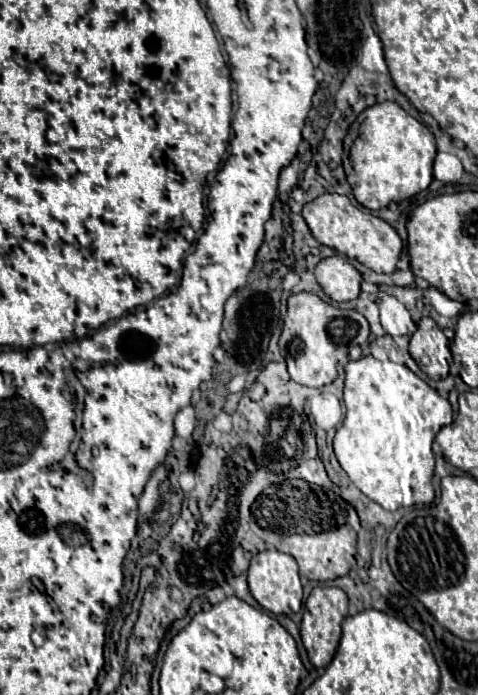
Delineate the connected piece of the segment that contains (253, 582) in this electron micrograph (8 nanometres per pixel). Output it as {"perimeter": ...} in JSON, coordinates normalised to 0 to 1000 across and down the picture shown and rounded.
{"perimeter":[[[552,780],[552,794],[536,797],[519,820],[519,843],[536,866],[569,883],[615,883],[632,875],[632,840],[623,829],[623,812],[607,797],[577,791],[569,783]]]}

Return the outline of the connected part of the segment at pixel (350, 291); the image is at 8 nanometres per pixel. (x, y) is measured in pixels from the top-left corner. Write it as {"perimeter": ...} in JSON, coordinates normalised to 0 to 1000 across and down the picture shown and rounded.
{"perimeter":[[[711,368],[678,371],[661,383],[661,403],[678,423],[703,435],[728,435],[753,423],[753,391]]]}

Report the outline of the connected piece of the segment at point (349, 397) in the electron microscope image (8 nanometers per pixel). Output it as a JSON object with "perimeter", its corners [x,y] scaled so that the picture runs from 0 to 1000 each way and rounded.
{"perimeter":[[[762,512],[724,524],[720,581],[724,599],[699,627],[699,650],[728,682],[728,688],[782,722],[808,734],[833,734],[841,728],[900,725],[908,719],[908,653],[904,636],[925,613],[946,607],[946,584],[858,529],[828,521],[799,521],[782,512]]]}

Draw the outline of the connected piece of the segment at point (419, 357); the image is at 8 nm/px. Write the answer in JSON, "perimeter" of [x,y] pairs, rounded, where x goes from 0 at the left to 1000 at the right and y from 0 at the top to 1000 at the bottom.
{"perimeter":[[[900,455],[874,463],[874,475],[858,486],[858,512],[904,547],[937,541],[937,524],[946,518],[941,492]]]}

